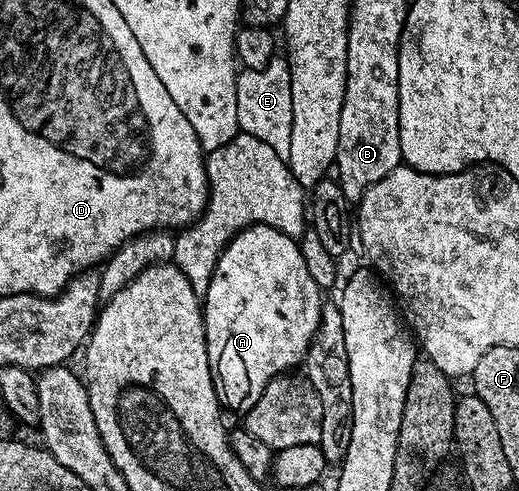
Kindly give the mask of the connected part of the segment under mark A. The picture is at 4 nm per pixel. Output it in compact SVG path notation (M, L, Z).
M255 224L234 235L215 265L215 273L203 296L205 344L217 400L226 412L251 410L265 386L276 375L289 373L304 364L305 354L319 329L323 291L307 273L301 244L274 227Z

